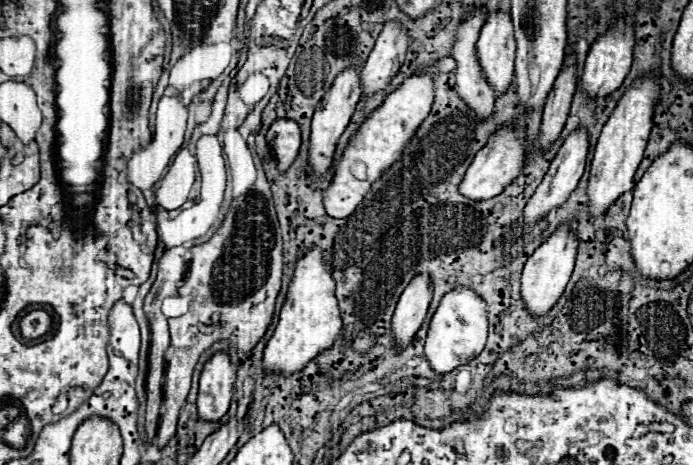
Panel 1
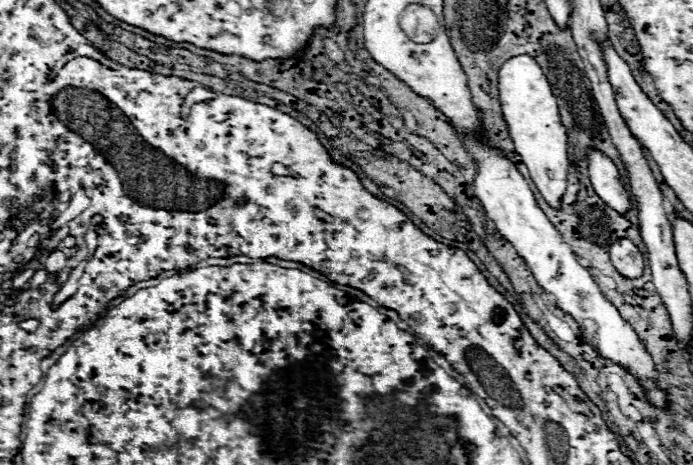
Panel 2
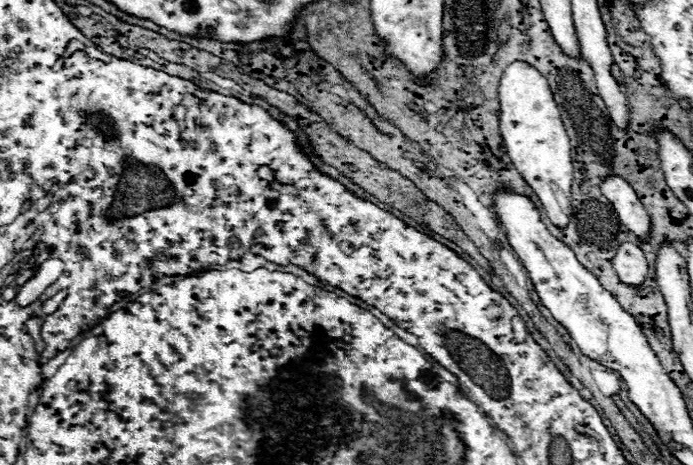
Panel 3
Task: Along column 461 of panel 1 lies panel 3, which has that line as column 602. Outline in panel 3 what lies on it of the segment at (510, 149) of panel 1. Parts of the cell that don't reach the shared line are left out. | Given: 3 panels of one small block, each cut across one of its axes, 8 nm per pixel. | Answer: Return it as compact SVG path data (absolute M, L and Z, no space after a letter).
M610 176L602 182L602 194L614 204L620 222L632 234L636 234L640 240L646 242L650 238L652 220L646 212L646 206L640 202L638 194L634 192L634 188L626 180L618 176Z

